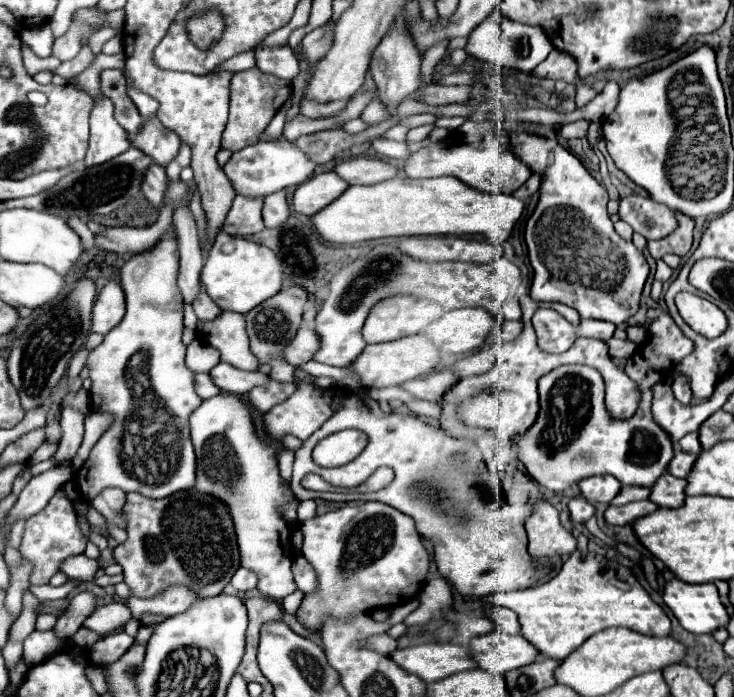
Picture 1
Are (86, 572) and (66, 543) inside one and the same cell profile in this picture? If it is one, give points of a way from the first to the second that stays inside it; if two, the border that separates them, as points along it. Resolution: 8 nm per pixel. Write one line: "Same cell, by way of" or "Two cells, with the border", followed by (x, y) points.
Two cells, with the border (60, 571), (61, 565), (64, 563), (64, 560), (67, 560), (72, 556), (79, 556), (80, 554), (85, 554)

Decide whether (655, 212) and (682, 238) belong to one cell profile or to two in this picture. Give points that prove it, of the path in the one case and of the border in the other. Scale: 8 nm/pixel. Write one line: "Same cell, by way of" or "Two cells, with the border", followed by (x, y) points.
Two cells, with the border (648, 241), (661, 240), (666, 238), (668, 234), (676, 231), (678, 221), (674, 216), (674, 211)

